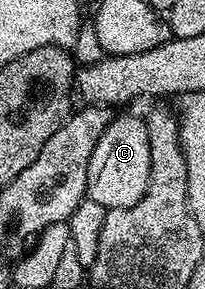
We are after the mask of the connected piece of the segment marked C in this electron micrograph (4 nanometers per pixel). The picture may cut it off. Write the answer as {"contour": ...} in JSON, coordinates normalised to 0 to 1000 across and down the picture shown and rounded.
{"contour":[[[634,394],[541,405],[507,471],[468,484],[468,512],[429,567],[420,682],[512,727],[644,720],[702,678],[732,619],[732,474],[707,419]]]}

